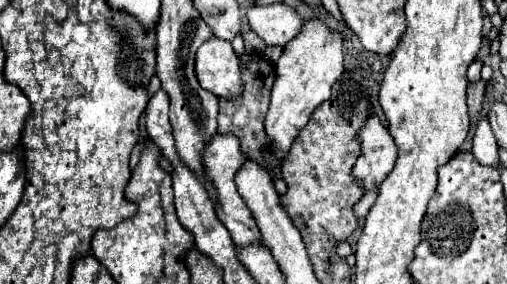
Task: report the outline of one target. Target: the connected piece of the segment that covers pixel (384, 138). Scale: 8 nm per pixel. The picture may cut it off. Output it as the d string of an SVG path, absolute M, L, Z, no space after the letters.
M370 110L364 126L358 130L356 140L360 142L360 156L354 164L354 176L362 180L364 190L380 186L384 176L394 168L398 148L388 128L380 122L380 118Z

